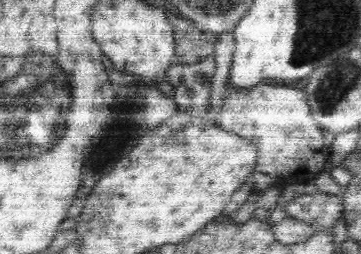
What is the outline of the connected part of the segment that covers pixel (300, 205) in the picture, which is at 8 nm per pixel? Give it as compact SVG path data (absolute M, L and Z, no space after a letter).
M302 195L286 203L285 210L287 216L312 225L316 232L333 229L337 219L344 215L343 195Z

